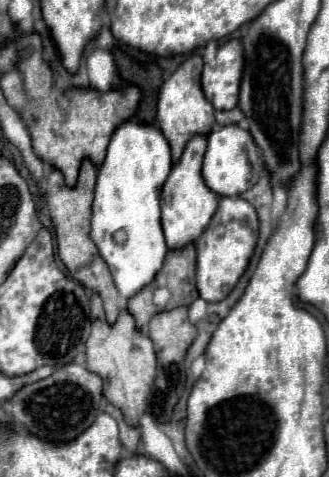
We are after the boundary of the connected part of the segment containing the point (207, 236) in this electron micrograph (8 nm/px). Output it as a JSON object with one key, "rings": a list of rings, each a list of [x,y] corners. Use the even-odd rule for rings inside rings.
{"rings":[[[229,196],[219,200],[219,208],[211,218],[207,230],[195,242],[197,246],[197,290],[207,302],[223,300],[245,272],[249,258],[255,250],[259,236],[259,222],[255,208],[241,196]]]}

